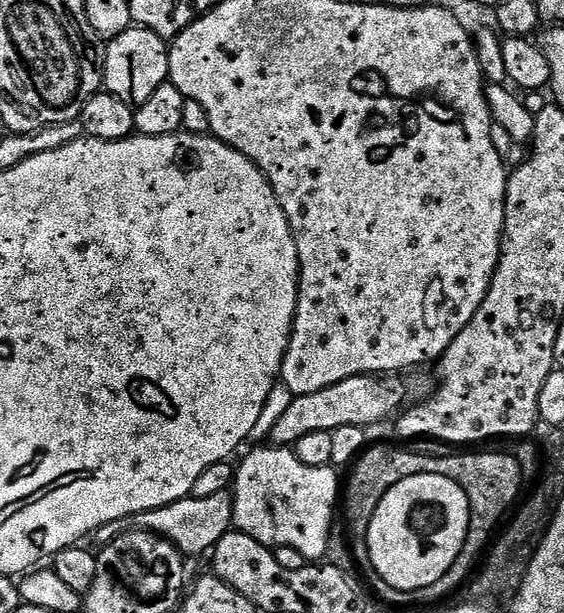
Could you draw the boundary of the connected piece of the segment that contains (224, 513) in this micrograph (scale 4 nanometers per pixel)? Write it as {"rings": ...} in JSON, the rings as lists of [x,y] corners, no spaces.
{"rings":[[[230,493],[208,498],[186,497],[168,506],[137,514],[133,519],[136,530],[147,530],[151,534],[161,534],[178,547],[185,556],[214,551],[216,544],[225,535],[232,533],[235,520],[235,499]]]}

